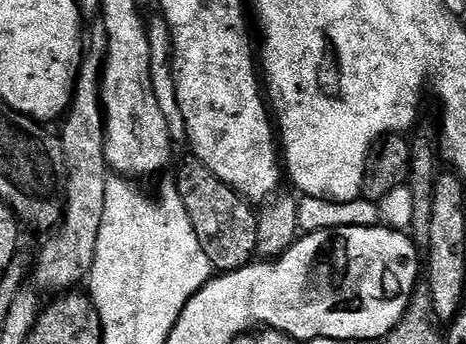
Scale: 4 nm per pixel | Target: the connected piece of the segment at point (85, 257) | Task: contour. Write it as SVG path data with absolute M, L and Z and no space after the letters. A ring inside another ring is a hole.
M87 48L74 84L74 98L61 122L64 159L68 163L66 211L58 228L38 253L38 266L32 269L32 281L49 295L61 295L87 280L96 259L96 239L100 239L100 223L104 219L104 187L112 175L106 164L106 110L102 107L102 68L106 66L106 50Z

